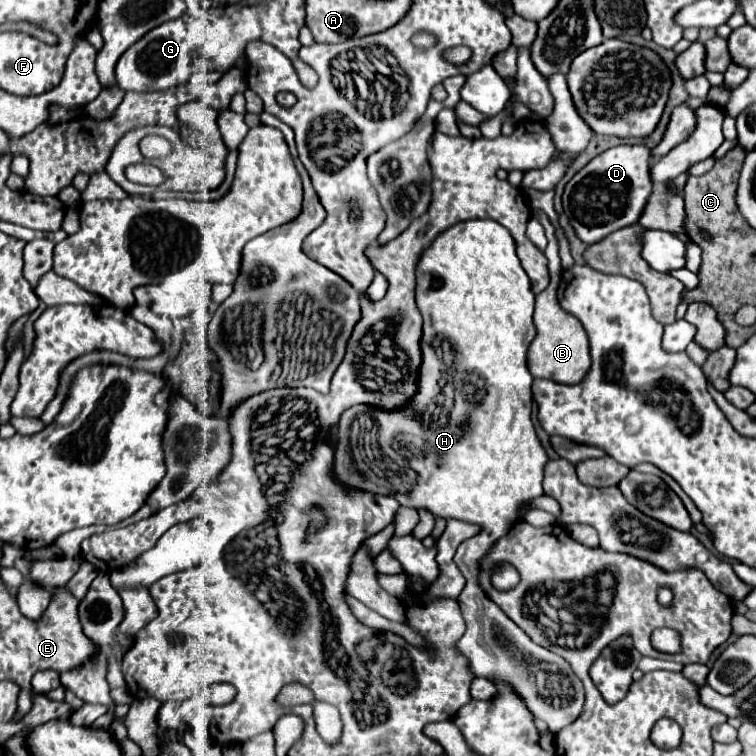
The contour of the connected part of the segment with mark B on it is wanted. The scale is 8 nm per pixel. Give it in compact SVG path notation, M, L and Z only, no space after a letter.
M533 210L532 215L537 217L545 229L548 239L548 245L545 249L545 256L548 260L548 269L550 276L549 287L537 295L537 305L535 305L535 339L529 345L527 351L527 365L533 377L543 377L551 379L555 383L579 383L587 369L591 367L591 357L589 357L589 341L585 335L585 329L579 319L573 315L565 313L555 297L555 289L561 282L562 267L558 254L558 242L555 236L555 228L548 217L539 210Z

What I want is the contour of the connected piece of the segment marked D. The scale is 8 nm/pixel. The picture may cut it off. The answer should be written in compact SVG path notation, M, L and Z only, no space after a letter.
M643 145L613 147L597 155L565 185L563 211L585 245L597 243L609 233L637 223L651 195L649 157L649 149Z

